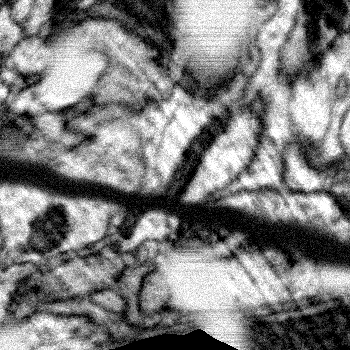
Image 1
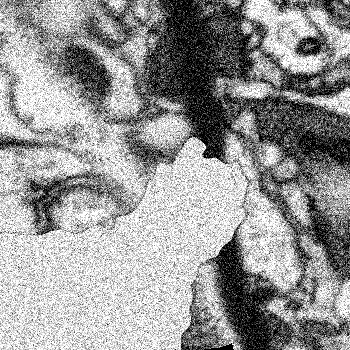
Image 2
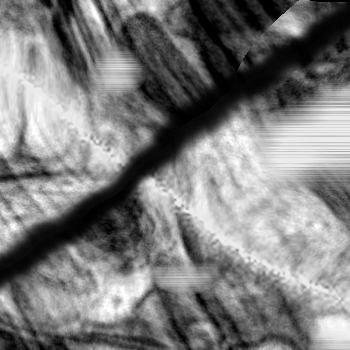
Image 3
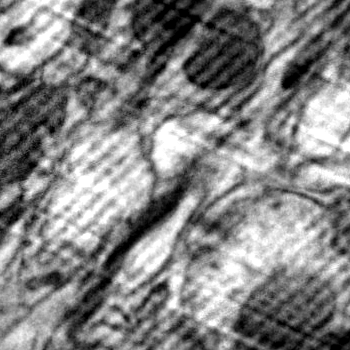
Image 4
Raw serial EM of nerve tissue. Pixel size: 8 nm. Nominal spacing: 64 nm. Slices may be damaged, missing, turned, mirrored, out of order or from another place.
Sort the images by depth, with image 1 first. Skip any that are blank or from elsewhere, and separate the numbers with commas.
1, 3, 2, 4

